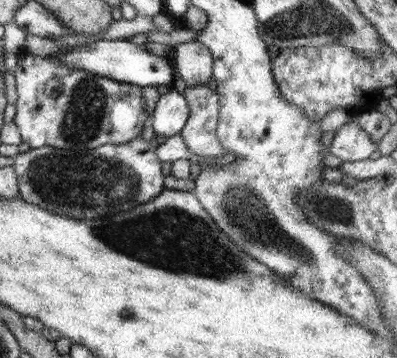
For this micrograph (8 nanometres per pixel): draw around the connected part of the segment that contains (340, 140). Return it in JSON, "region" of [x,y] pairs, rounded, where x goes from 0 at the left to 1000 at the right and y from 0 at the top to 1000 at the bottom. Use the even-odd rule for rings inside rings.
{"region":[[[887,338],[846,366],[831,405],[831,430],[861,453],[892,453],[929,444],[950,416],[952,405],[937,397],[932,377]]]}

